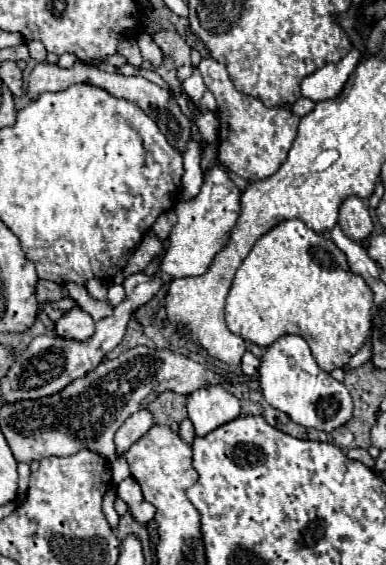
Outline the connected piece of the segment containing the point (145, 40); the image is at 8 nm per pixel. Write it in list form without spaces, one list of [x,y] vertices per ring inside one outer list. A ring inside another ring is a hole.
[[[139,34],[137,44],[139,44],[139,48],[141,48],[143,60],[149,60],[153,66],[159,66],[159,64],[161,64],[163,54],[161,54],[161,50],[155,46],[155,42],[151,40],[149,34]]]

